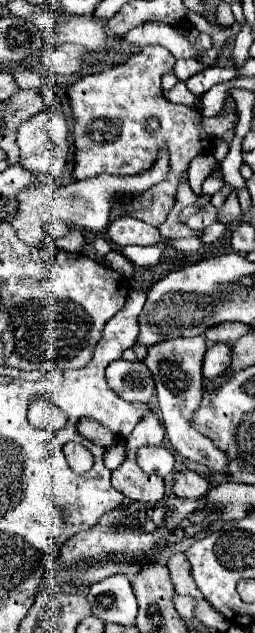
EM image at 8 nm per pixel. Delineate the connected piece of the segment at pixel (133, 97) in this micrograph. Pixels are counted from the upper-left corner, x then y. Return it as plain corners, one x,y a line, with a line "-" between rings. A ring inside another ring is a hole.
147,46
139,54
131,56
125,64
105,68
95,74
87,74
67,88
71,112
73,112
73,140
75,140
75,168
73,180
97,176
101,172
115,176
133,176
149,170
161,148
169,150
169,174
163,182
155,184
147,192
135,194
125,206
125,214
139,218
159,228
169,210
173,208
175,190
181,174
187,172
191,158
211,150
213,140
199,132
199,120
203,118
195,108
183,104
171,104
163,98
161,76
173,72
175,58
163,46
-
147,118
159,118
161,130
155,134
145,132
-
143,148
159,148
157,152
143,152

